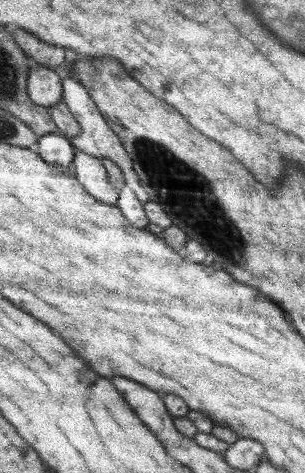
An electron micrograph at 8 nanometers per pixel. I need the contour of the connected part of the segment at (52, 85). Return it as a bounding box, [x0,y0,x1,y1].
[27,65,64,108]

